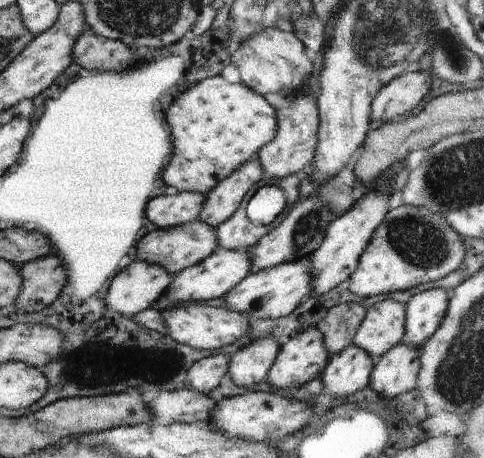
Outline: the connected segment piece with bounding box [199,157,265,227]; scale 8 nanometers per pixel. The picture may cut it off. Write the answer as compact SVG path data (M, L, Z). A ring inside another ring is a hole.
M258 157L244 163L206 193L200 222L214 227L226 222L238 210L248 190L264 178L264 168Z

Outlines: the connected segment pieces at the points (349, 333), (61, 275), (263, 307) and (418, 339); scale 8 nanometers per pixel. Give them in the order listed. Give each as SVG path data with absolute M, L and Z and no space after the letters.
M361 303L336 305L317 324L324 336L324 346L331 355L342 352L353 344L356 331L364 320L367 309Z
M45 256L20 266L22 290L16 298L16 308L26 313L38 313L50 306L67 287L66 272L56 256Z
M306 256L300 260L285 262L266 270L250 273L242 282L238 282L224 296L224 304L228 310L247 315L252 319L279 319L289 315L311 295L310 266L312 260Z
M444 288L427 289L405 304L405 331L402 344L420 348L444 320L450 292Z

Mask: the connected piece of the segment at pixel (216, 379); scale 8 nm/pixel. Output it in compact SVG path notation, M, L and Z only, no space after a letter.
M214 354L202 358L192 365L186 374L186 388L202 392L202 394L218 394L220 380L228 374L230 360L228 354Z

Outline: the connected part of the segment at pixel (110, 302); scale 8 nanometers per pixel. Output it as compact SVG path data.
M137 259L132 261L126 268L122 269L110 282L108 292L104 302L110 310L122 314L122 316L130 317L146 308L151 308L165 294L165 290L172 284L173 275L166 272L164 268L160 268L156 264L148 264L144 260Z

